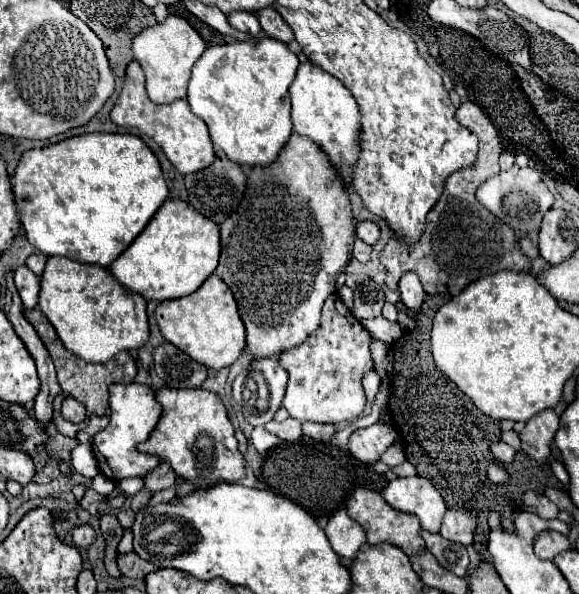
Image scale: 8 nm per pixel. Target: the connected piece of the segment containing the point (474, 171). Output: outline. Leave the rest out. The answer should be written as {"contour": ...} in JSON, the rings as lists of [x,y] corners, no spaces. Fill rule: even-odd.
{"contour":[[[467,101],[457,109],[457,121],[469,127],[479,137],[479,155],[469,169],[455,171],[447,183],[441,199],[429,213],[427,227],[421,239],[415,245],[401,245],[397,239],[391,239],[385,249],[379,253],[381,265],[387,269],[387,287],[397,291],[397,283],[403,273],[413,271],[419,275],[427,293],[449,293],[459,295],[469,283],[479,277],[493,275],[503,269],[511,271],[531,271],[531,261],[523,251],[517,247],[523,235],[517,235],[507,223],[493,217],[475,197],[477,187],[489,179],[491,175],[500,172],[499,155],[503,151],[498,129],[489,121],[481,107]],[[487,161],[487,165],[483,163]],[[495,161],[495,163],[491,163]]]}

